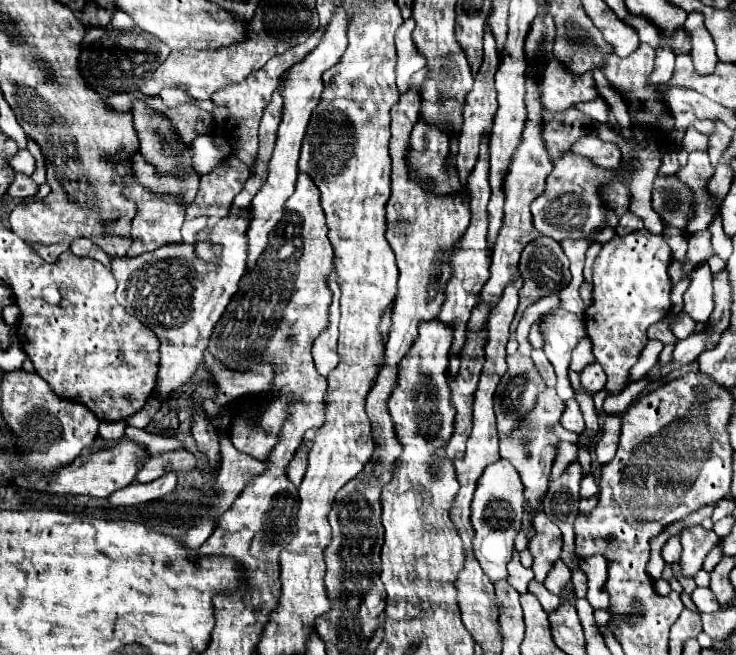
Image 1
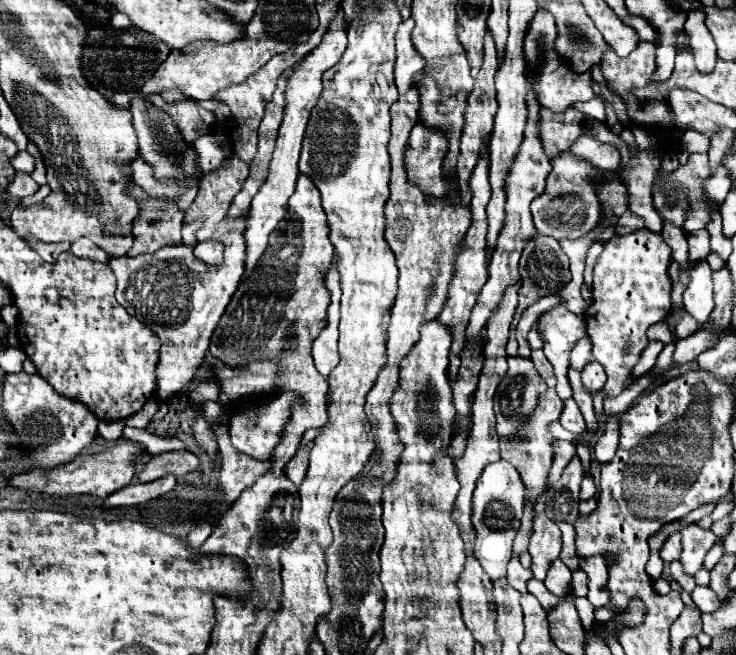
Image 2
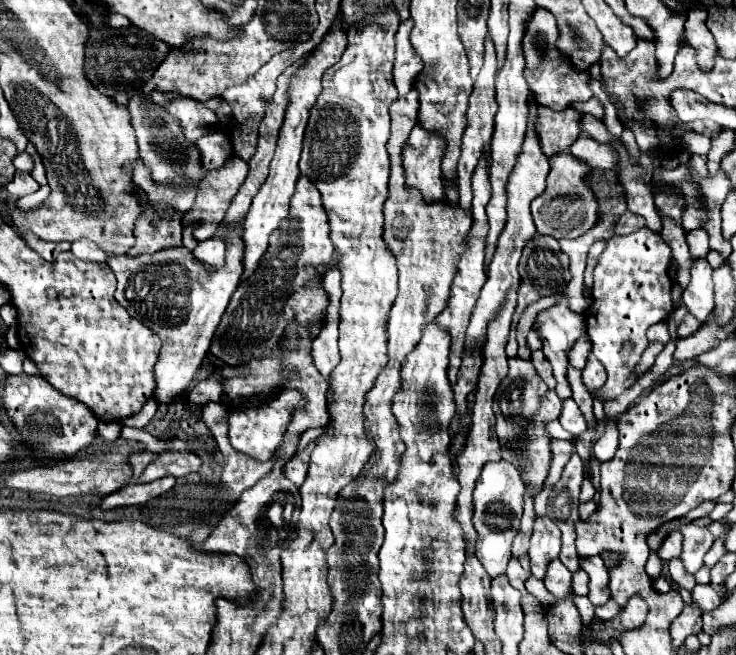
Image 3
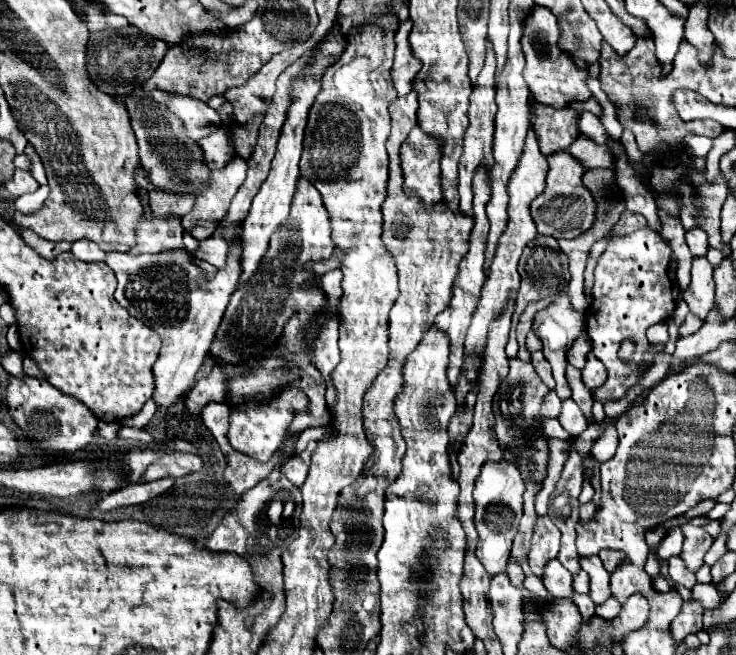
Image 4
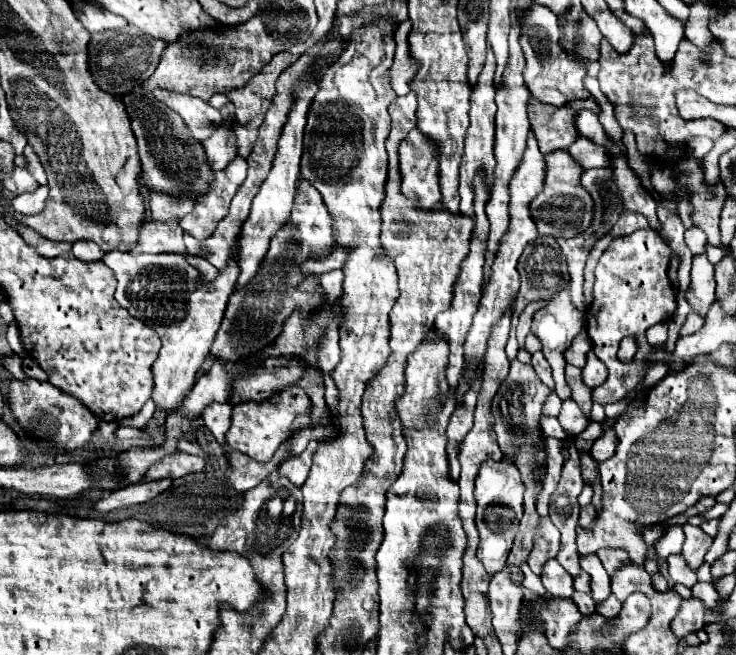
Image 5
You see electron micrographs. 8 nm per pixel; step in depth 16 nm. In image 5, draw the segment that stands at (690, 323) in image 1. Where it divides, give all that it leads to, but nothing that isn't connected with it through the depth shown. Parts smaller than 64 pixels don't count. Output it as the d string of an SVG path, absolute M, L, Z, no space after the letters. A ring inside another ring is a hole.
M688 314L686 316L686 322L682 324L682 328L680 328L680 336L688 336L688 334L694 334L694 332L698 332L700 328L704 326L704 318L700 318L698 314Z

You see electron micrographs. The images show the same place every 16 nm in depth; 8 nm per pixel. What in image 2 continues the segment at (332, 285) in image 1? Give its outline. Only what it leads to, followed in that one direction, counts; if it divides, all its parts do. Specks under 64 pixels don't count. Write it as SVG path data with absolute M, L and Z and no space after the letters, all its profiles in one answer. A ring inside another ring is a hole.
M336 269L331 270L325 278L326 288L331 293L328 307L328 326L312 343L312 357L318 372L328 379L330 372L339 364L338 352L339 321L340 321L340 276Z

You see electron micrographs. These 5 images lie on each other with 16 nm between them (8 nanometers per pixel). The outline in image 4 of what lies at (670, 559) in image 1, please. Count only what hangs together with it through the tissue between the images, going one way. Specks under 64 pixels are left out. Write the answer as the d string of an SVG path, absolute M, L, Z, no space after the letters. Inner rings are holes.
M680 528L670 530L670 532L664 536L664 540L660 542L656 554L658 554L662 560L668 560L668 558L672 558L672 556L678 556L678 554L682 552L682 540L684 540L684 536L682 536Z

